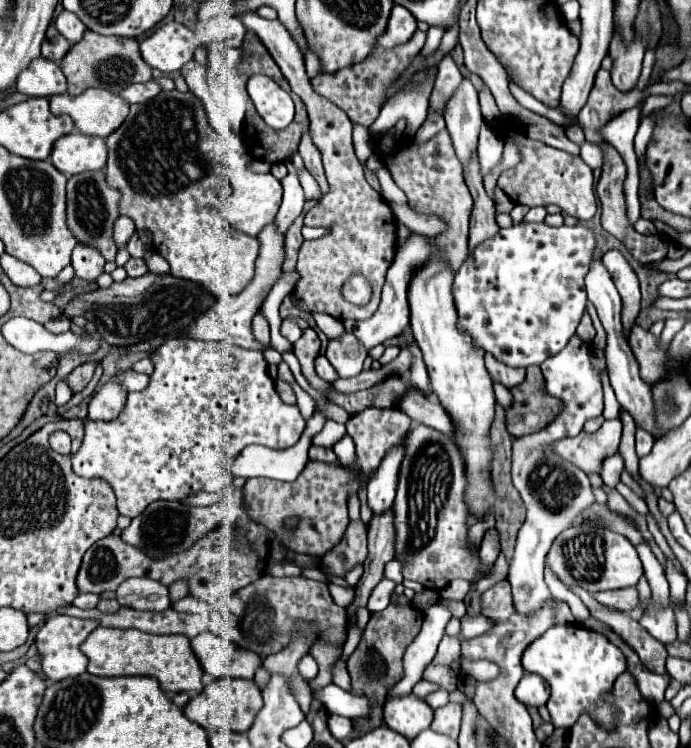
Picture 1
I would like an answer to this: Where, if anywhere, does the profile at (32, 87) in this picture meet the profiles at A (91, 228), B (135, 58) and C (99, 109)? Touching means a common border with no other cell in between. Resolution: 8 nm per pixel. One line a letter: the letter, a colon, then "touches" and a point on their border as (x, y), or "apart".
A: apart
B: touches (63, 75)
C: touches (57, 93)

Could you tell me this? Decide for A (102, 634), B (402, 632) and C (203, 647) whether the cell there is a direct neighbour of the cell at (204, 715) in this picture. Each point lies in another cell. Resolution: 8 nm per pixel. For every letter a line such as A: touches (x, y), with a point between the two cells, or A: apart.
A: touches (201, 690)
B: apart
C: touches (230, 677)

